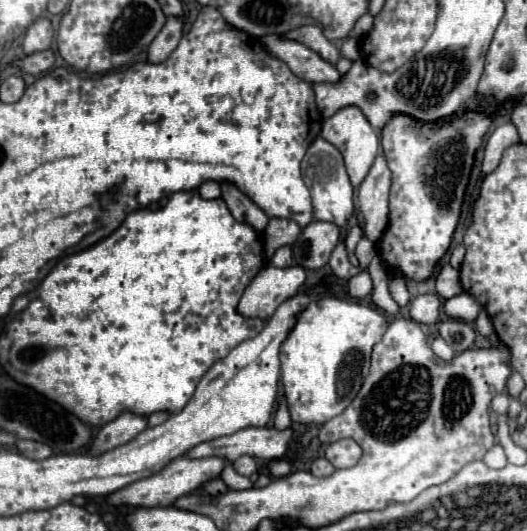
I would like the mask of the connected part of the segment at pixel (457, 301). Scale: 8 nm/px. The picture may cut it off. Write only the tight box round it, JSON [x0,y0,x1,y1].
[443,292,481,322]

